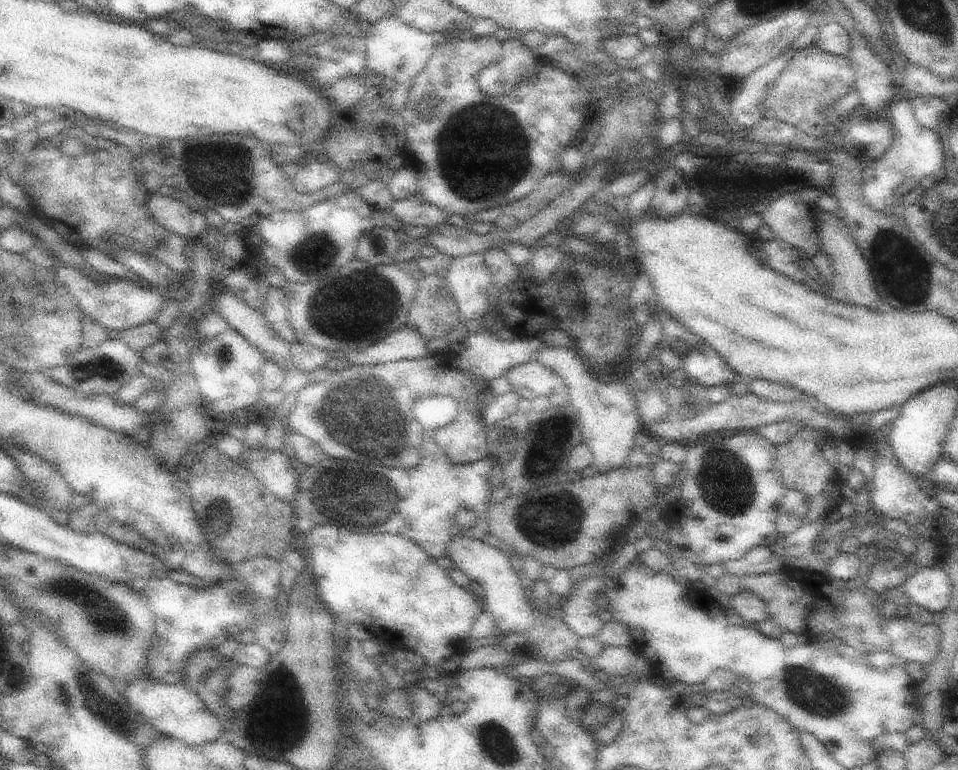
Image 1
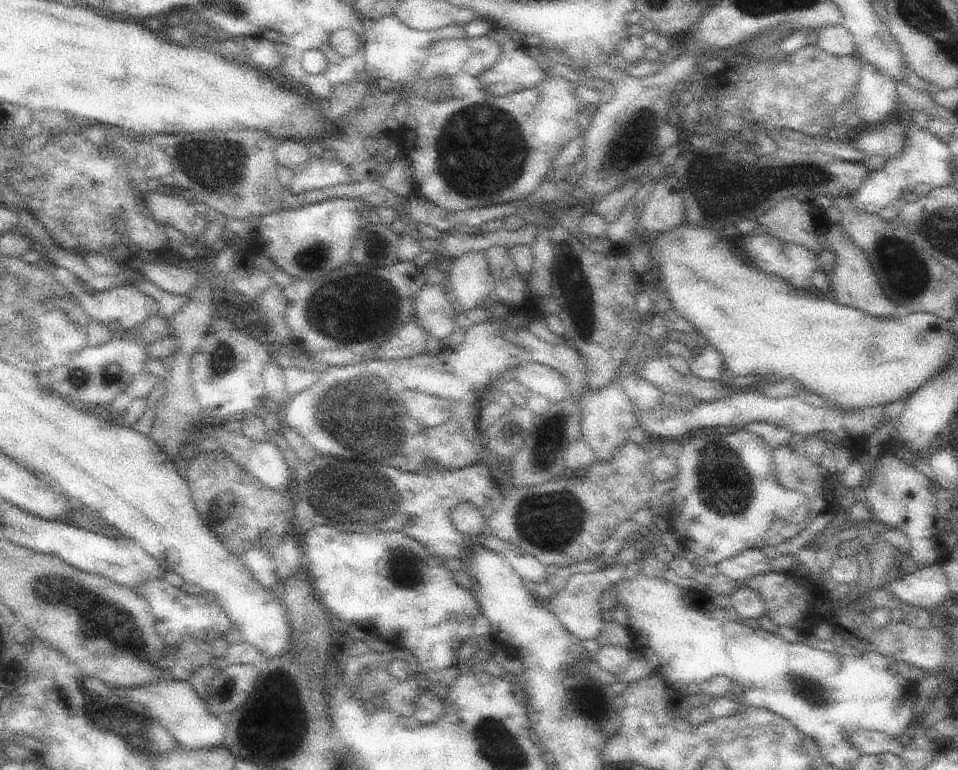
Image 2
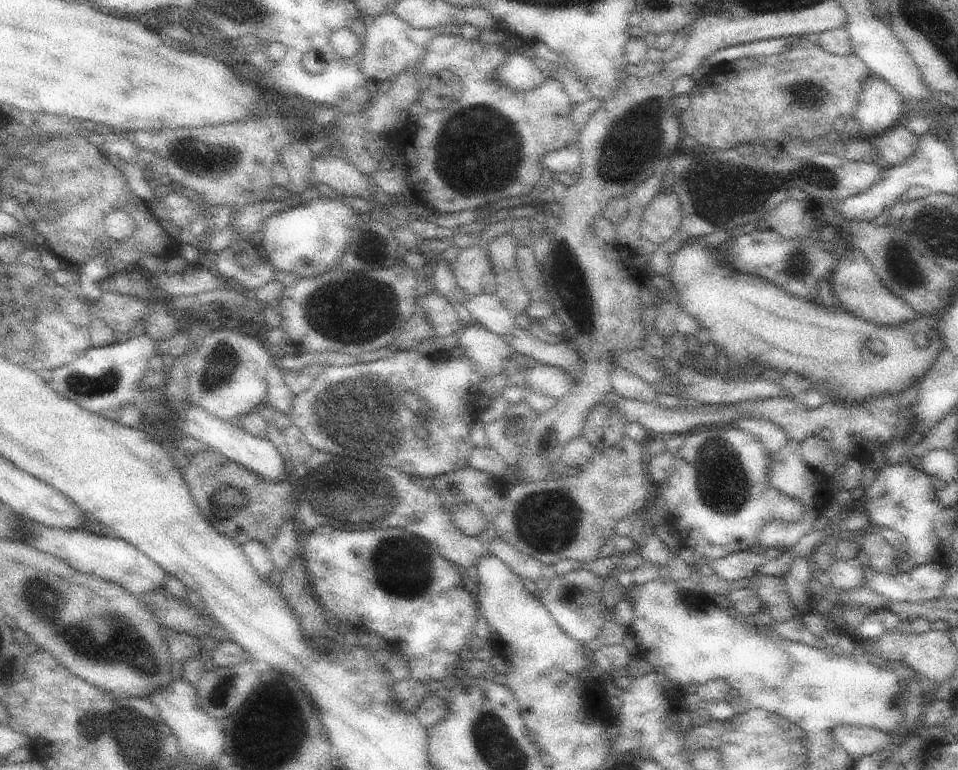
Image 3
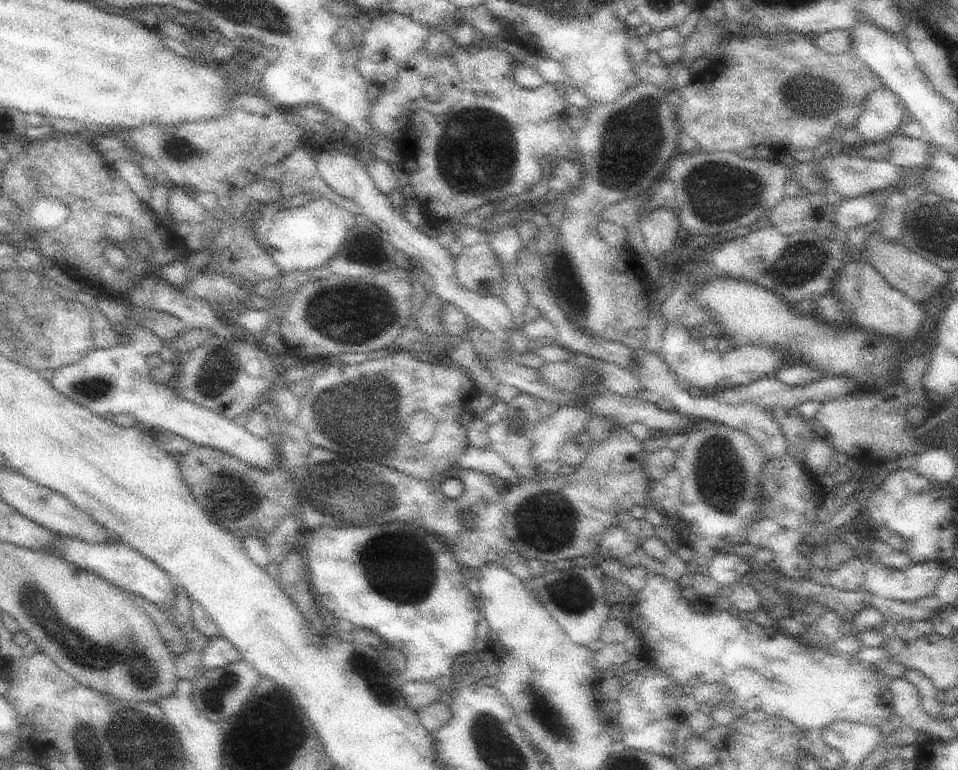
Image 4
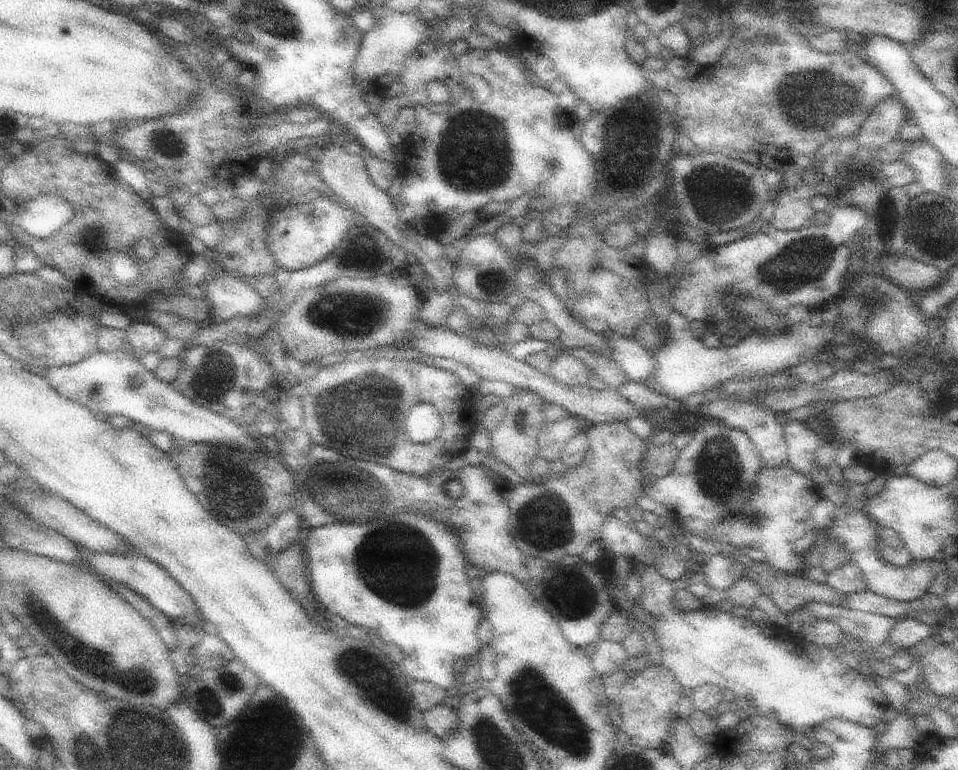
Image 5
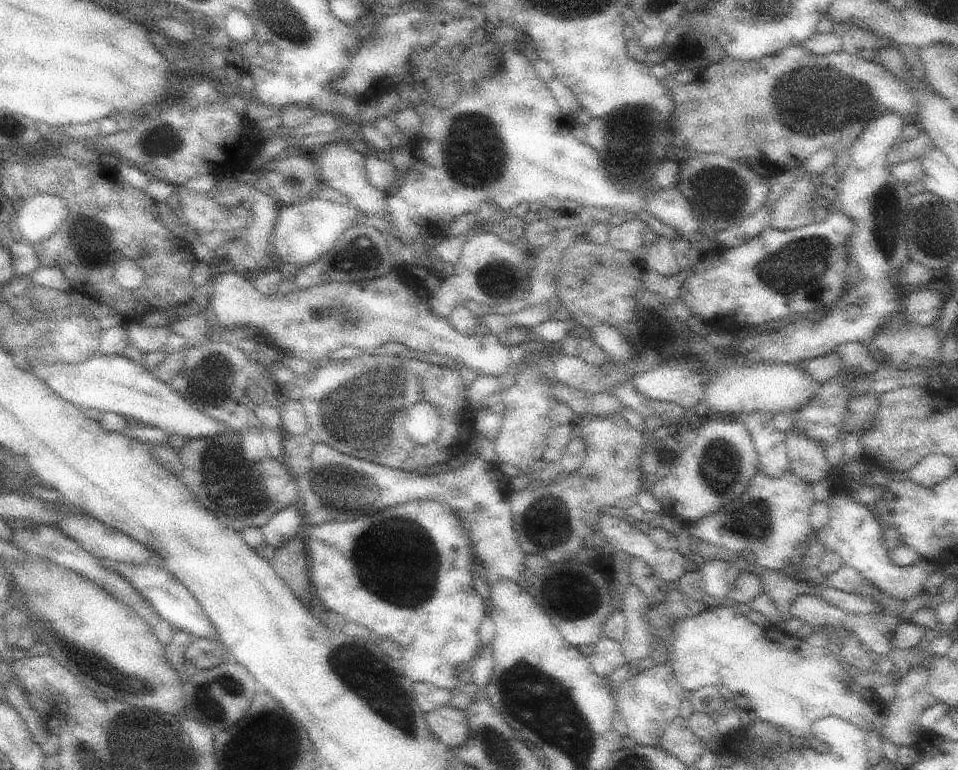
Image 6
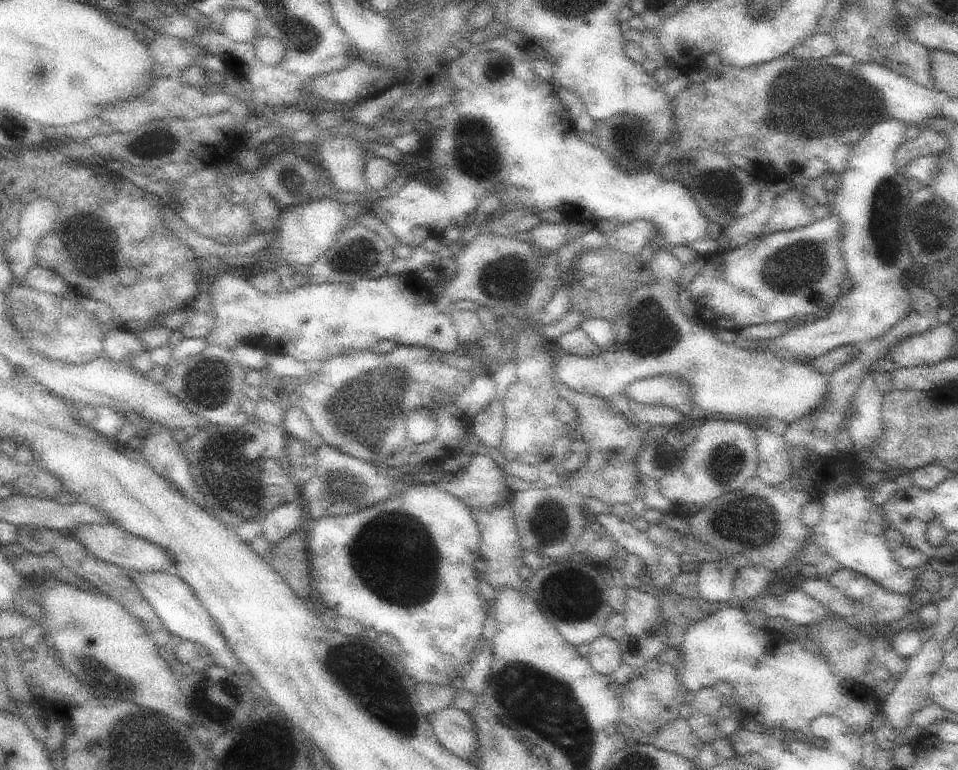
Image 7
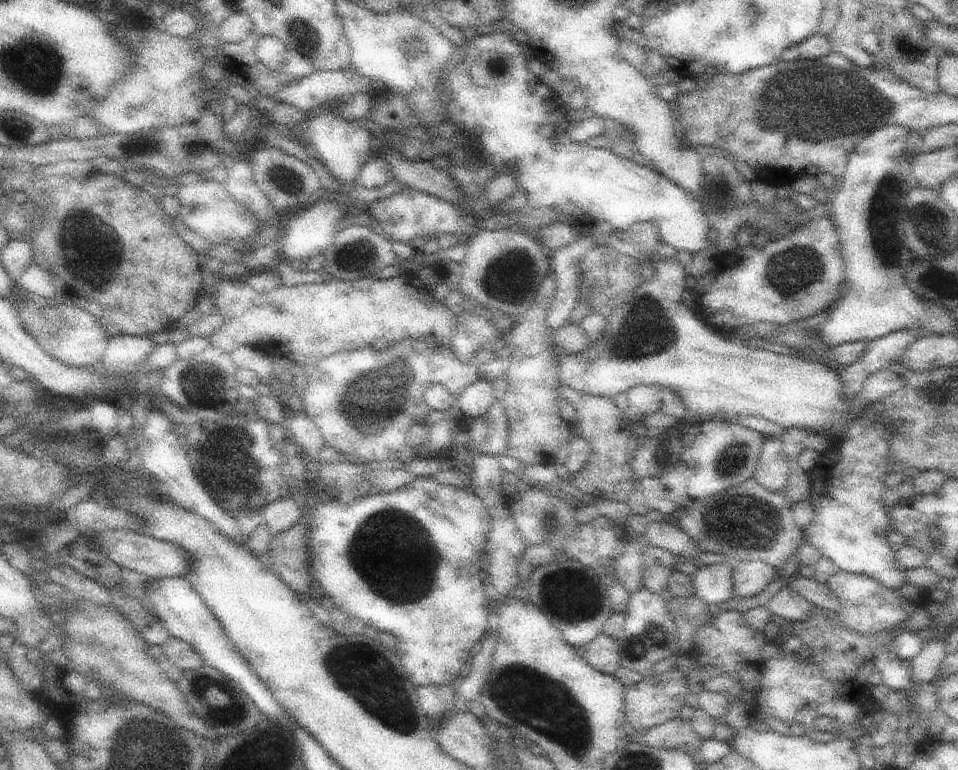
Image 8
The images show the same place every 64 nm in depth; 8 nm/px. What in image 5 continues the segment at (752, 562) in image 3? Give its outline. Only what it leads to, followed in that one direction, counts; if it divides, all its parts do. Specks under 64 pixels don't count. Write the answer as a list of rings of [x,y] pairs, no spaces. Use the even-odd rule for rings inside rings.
[[[729,554],[711,556],[705,562],[703,574],[709,588],[719,590],[719,592],[729,592],[729,588],[743,576],[743,566],[735,562]]]

